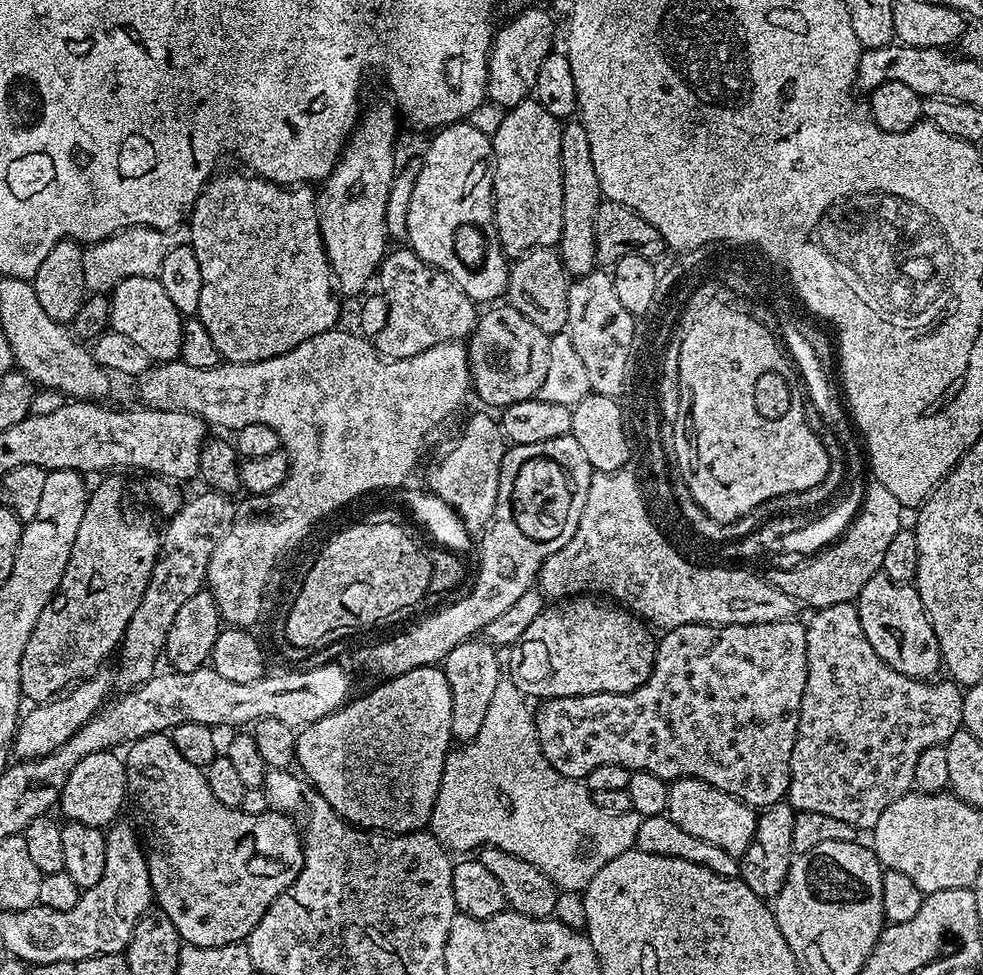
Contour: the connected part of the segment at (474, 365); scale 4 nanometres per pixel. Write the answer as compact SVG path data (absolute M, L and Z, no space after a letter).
M502 304L477 319L467 341L468 364L474 394L490 406L505 408L514 402L533 399L545 381L550 364L551 337L524 318L512 305Z

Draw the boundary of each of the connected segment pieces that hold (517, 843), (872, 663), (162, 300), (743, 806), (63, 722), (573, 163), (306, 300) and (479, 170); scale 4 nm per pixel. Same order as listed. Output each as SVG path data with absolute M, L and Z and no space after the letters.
M500 679L482 730L472 740L461 743L460 749L449 751L430 828L449 849L501 848L538 866L561 893L580 894L606 862L635 845L642 817L635 810L607 812L596 803L593 793L581 781L561 774L542 750L540 735L536 733L536 712L528 704L531 704L529 697L516 685L515 679Z
M855 603L835 604L819 609L812 621L807 621L808 629L808 691L806 693L806 719L800 726L798 741L798 775L790 789L790 803L801 813L830 814L830 818L842 818L842 822L850 822L858 829L875 829L878 818L886 814L886 810L898 798L907 794L916 783L916 767L918 760L926 750L936 744L947 745L952 736L961 731L964 722L965 693L955 683L936 684L926 680L917 680L914 676L903 676L881 658L870 644L870 638L864 633L860 621L860 610Z
M126 277L116 283L110 292L108 318L111 331L130 338L138 350L147 354L149 361L171 362L179 357L184 320L157 277Z
M685 776L682 780L673 780L670 784L667 815L684 831L696 838L704 839L730 854L743 857L752 847L756 838L758 812L753 805L740 800L736 796L726 794L707 784L704 780L697 780L694 776Z
M101 670L95 676L87 677L67 689L66 694L53 698L47 702L37 703L32 709L23 713L16 729L14 752L20 760L33 760L39 756L50 754L62 746L82 726L86 726L88 719L101 708L109 699L108 691L113 691L114 680L107 671Z
M579 122L565 123L560 129L560 169L562 170L562 234L558 251L569 274L573 277L585 276L597 267L594 214L598 214L602 197L598 176L594 174L594 160L590 158L590 138L586 138L584 125Z
M216 174L205 184L200 197L190 209L190 246L198 258L198 270L202 272L202 290L198 298L200 311L198 319L202 326L206 326L206 334L210 334L214 346L218 346L221 357L229 364L249 364L266 358L274 358L278 354L286 354L294 350L302 342L314 338L323 332L333 331L337 327L336 319L340 316L340 304L337 293L334 291L332 271L326 258L326 250L322 242L322 234L318 226L316 213L316 192L308 186L281 186L271 184L258 176L243 174L244 176L220 176Z
M457 122L449 124L437 131L436 136L428 144L428 149L424 152L424 161L420 164L420 173L416 176L416 181L412 184L412 193L408 196L408 217L405 218L404 224L408 227L407 247L417 252L428 264L432 264L438 270L442 270L453 282L459 286L469 298L477 302L483 300L496 300L505 295L508 290L508 269L510 267L509 257L505 256L504 251L500 248L500 240L496 237L496 221L494 219L494 205L492 202L492 168L490 161L492 158L492 141L489 133L483 132L480 128L468 124L472 122Z

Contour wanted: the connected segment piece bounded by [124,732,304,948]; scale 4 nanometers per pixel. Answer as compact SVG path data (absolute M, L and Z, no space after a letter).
M155 732L135 741L127 752L127 791L144 819L148 873L159 911L174 922L185 945L222 947L247 941L266 910L296 881L304 866L302 832L297 821L295 824L291 815L275 810L246 814L241 807L231 808L220 802L208 785L207 775L179 753L171 735Z

